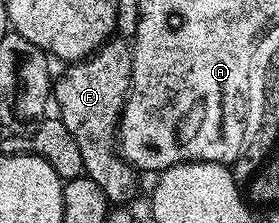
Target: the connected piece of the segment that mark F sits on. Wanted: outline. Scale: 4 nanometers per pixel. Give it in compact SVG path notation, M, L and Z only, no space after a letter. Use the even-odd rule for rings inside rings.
M109 39L91 57L69 64L64 74L55 78L51 96L58 120L74 135L78 151L82 151L84 173L107 195L113 206L120 207L136 193L137 170L118 152L120 112L132 86L132 50L129 42Z

